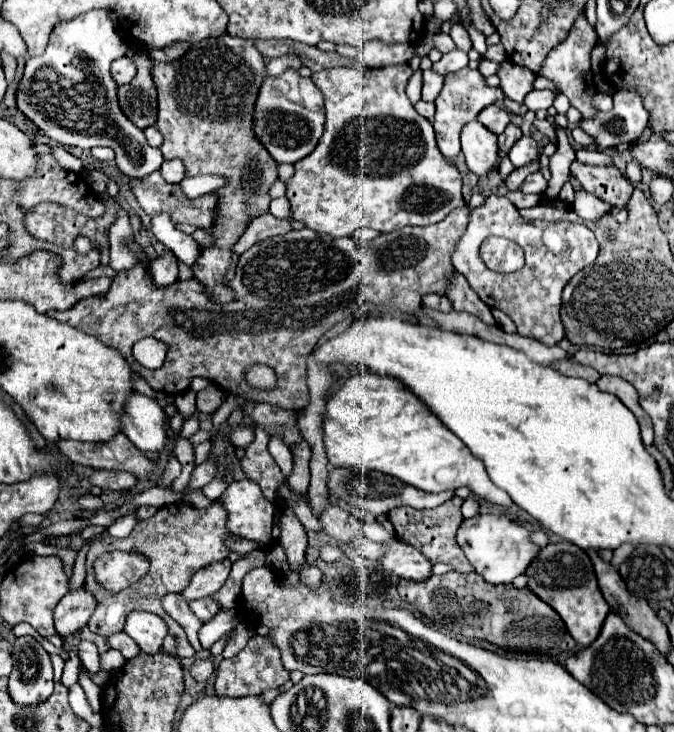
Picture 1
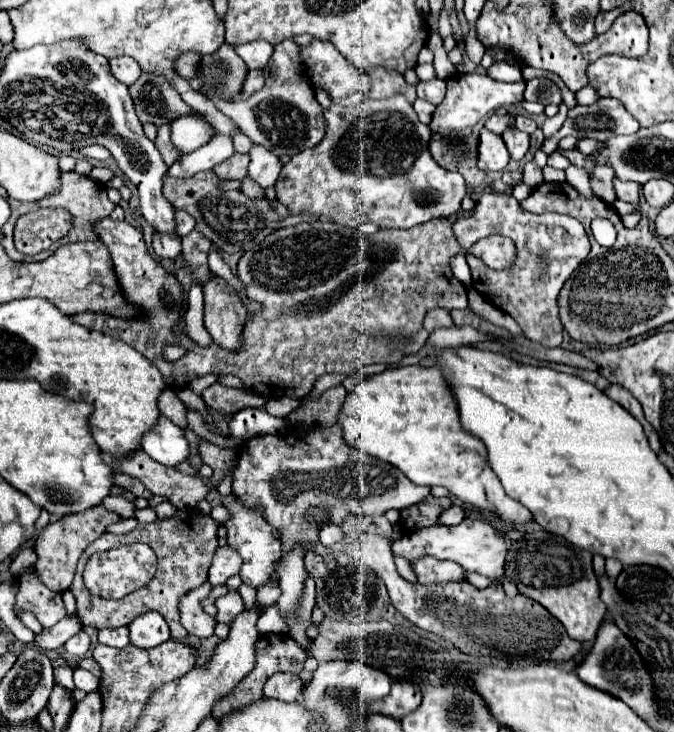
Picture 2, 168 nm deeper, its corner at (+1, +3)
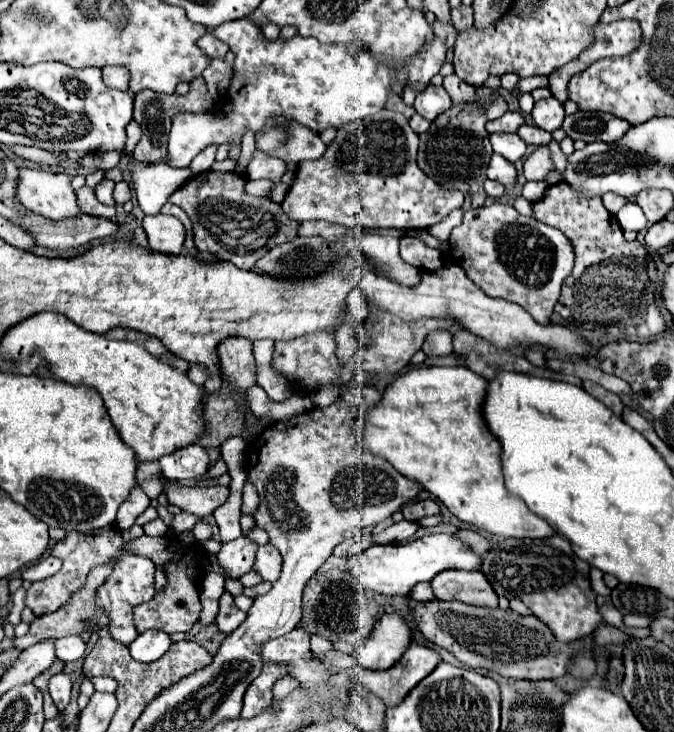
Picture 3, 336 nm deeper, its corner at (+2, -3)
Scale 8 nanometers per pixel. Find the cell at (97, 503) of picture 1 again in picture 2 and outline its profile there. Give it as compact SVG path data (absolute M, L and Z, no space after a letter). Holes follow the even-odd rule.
M111 495L111 497L107 497L107 499L105 499L105 507L107 507L109 511L119 513L119 515L125 517L125 519L133 519L133 517L135 517L135 509L137 509L133 501L129 501L129 499L121 497L121 495Z

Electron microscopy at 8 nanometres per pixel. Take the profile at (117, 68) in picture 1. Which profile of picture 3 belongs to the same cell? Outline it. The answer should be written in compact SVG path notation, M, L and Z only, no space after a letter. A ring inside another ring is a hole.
M104 67L102 69L104 75L104 83L110 89L120 89L120 91L128 91L128 69L126 67Z

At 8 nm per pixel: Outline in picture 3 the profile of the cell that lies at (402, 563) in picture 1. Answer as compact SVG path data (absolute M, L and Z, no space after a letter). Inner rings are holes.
M442 571L430 585L440 601L456 599L478 607L498 607L498 595L482 571Z

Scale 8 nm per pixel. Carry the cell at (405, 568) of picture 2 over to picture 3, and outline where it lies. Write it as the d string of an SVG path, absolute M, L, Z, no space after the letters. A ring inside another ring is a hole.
M418 583L416 587L412 587L410 597L412 597L414 601L432 601L432 599L434 599L434 593L432 593L432 589L430 589L430 583Z

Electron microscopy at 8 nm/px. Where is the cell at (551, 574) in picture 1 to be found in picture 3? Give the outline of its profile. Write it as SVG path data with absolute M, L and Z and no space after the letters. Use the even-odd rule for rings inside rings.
M562 535L498 541L486 553L482 561L482 573L498 595L508 599L520 597L562 643L570 643L594 633L600 621L604 621L596 605L596 593L590 587L590 565L576 557L570 541Z

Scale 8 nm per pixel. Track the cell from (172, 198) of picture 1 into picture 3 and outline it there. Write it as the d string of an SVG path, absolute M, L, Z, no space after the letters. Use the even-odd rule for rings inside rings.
M206 171L176 189L168 201L182 207L194 225L194 243L200 251L210 251L220 261L230 261L238 269L250 269L260 255L296 237L298 223L284 215L282 207L268 197L244 193L246 177L238 173Z

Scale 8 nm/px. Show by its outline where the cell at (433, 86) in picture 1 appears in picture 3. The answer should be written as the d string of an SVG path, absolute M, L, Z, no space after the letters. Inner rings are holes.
M428 85L422 93L418 93L418 97L414 101L414 109L426 119L438 117L450 105L452 105L452 101L450 101L450 95L446 93L446 89L436 87L436 85Z

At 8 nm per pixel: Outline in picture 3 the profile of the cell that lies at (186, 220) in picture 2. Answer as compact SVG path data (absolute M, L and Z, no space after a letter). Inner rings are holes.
M166 203L164 207L162 207L162 213L166 213L166 215L174 215L174 217L178 217L182 223L184 223L184 227L186 227L186 231L188 233L192 233L192 223L190 223L190 219L188 219L188 215L180 209L180 207L176 207L176 205L172 205L172 203Z

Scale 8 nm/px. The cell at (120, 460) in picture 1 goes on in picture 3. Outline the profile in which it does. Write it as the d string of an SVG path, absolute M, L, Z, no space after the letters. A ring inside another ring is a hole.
M166 479L164 493L170 505L176 505L196 517L206 517L226 501L228 487L186 487Z

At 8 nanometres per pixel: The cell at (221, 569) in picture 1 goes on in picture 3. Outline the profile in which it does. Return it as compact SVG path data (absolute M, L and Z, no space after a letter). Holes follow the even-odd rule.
M238 537L234 541L224 543L220 553L216 555L218 565L224 569L224 577L240 579L244 573L248 573L254 565L256 549L258 545L248 537Z

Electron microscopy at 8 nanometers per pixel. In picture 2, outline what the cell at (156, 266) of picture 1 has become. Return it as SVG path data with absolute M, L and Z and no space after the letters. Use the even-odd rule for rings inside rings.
M155 231L153 233L153 251L159 257L173 259L173 257L181 255L181 237L179 235L173 235L173 233Z

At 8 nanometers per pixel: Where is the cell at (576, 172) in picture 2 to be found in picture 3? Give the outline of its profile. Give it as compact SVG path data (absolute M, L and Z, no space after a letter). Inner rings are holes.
M551 140L548 146L555 169L563 171L567 166L567 156L561 151L558 142Z

